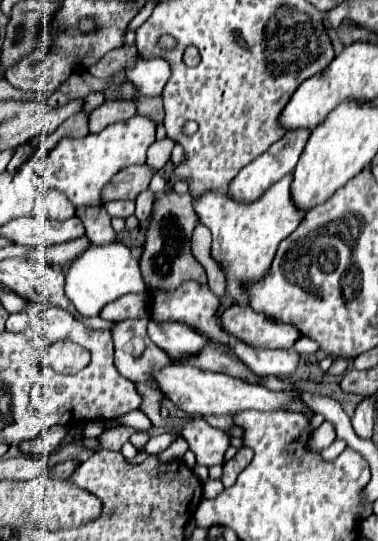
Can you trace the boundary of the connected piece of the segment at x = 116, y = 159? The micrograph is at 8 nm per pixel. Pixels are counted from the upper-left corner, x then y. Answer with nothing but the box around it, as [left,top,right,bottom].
[44,115,156,209]

